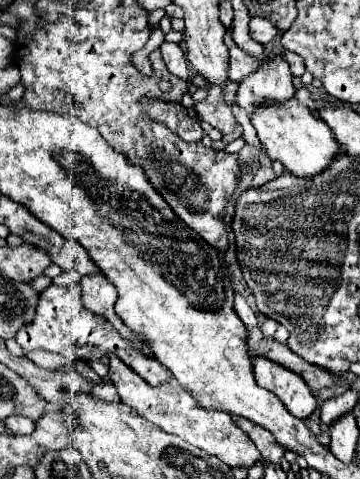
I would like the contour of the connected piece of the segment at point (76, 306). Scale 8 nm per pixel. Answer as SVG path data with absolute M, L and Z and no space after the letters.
M50 285L38 301L36 317L30 327L22 327L16 335L18 345L24 349L24 353L34 349L44 349L52 353L60 353L68 359L88 359L88 361L100 361L106 363L108 355L116 355L122 359L128 367L132 367L148 385L160 385L166 383L172 375L168 375L168 369L164 369L156 359L144 357L140 351L136 351L130 341L124 341L120 333L102 317L94 317L94 313L88 313L80 299L80 285L72 287L58 287Z

